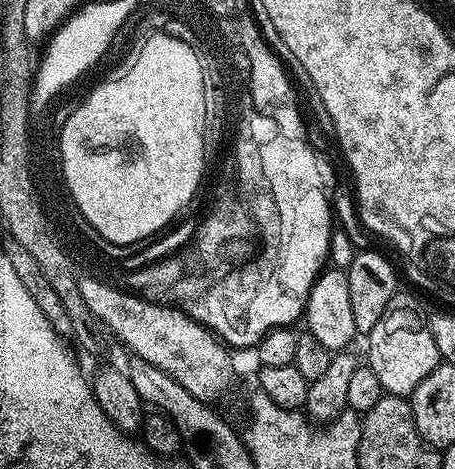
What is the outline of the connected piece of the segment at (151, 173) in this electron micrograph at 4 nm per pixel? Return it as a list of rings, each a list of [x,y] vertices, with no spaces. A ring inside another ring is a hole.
[[[150,33],[149,39],[141,46],[141,51],[137,54],[137,59],[133,62],[133,67],[126,72],[122,78],[109,78],[102,90],[96,90],[93,98],[84,98],[80,103],[79,111],[72,120],[66,125],[66,132],[63,134],[63,158],[65,167],[69,170],[69,187],[73,190],[75,204],[80,208],[83,216],[86,217],[95,228],[107,240],[117,246],[127,245],[131,240],[149,240],[154,237],[153,230],[161,226],[177,210],[177,206],[186,205],[186,197],[189,195],[191,184],[196,179],[197,169],[199,168],[199,151],[205,143],[205,135],[202,132],[202,114],[204,112],[204,86],[203,72],[195,56],[195,52],[175,36],[164,33]]]

